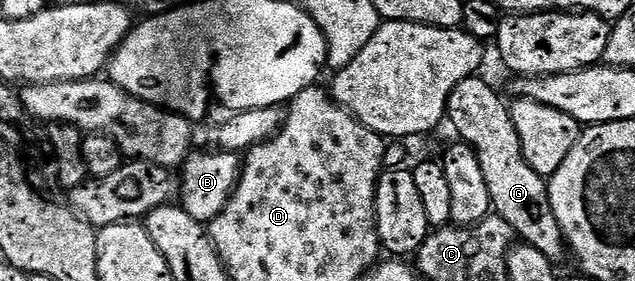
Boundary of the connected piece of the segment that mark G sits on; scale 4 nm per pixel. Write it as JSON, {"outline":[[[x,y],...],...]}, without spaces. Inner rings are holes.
{"outline":[[[479,75],[471,76],[458,82],[458,86],[454,86],[448,99],[447,123],[449,125],[452,123],[460,131],[459,139],[478,154],[478,162],[482,162],[482,174],[486,178],[486,187],[490,189],[492,212],[502,217],[523,243],[534,246],[534,250],[546,254],[546,258],[560,262],[560,259],[566,256],[566,241],[560,232],[558,218],[554,218],[552,213],[548,180],[536,173],[522,154],[522,142],[518,142],[518,130],[514,130],[514,118],[509,101],[507,99],[504,101],[486,81],[480,79]]]}

